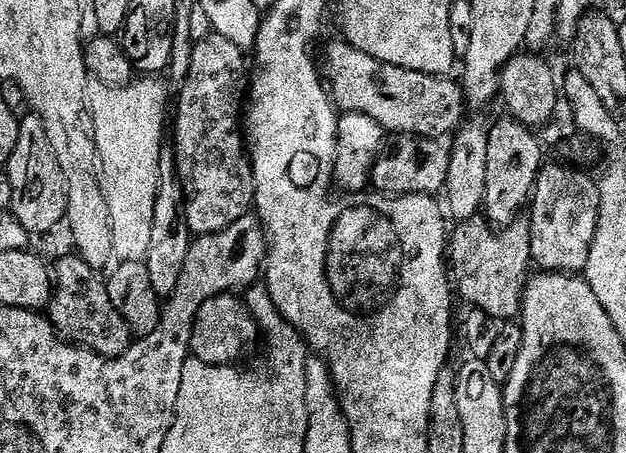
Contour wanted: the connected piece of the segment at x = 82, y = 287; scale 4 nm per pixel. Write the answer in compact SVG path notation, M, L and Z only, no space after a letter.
M70 254L53 267L53 294L49 304L51 324L64 339L86 347L96 355L104 355L107 359L121 357L133 342L129 325L113 305L104 276L99 276L102 274L78 254Z

